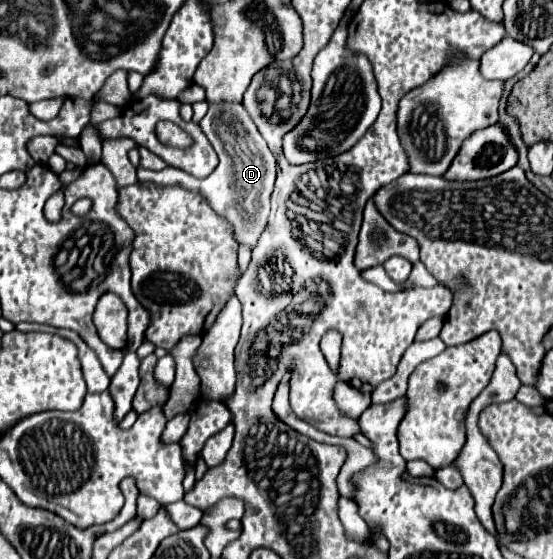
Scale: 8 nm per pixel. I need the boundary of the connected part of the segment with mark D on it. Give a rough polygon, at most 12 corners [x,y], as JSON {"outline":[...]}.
{"outline":[[209,103],[209,177],[139,166],[138,182],[201,193],[253,247],[275,157],[241,103]]}

